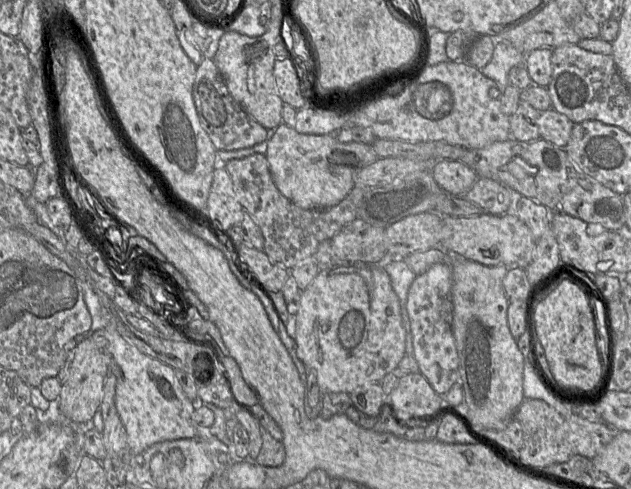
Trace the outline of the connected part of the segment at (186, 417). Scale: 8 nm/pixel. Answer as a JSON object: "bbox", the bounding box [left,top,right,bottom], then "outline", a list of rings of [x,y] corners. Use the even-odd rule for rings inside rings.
{"bbox":[104,323,213,456],"outline":[[[114,323],[107,324],[104,332],[111,373],[117,380],[115,405],[134,456],[158,442],[213,436],[209,427],[197,426],[193,422],[192,415],[198,402],[185,395],[176,379],[175,369],[142,353],[122,337]]]}

